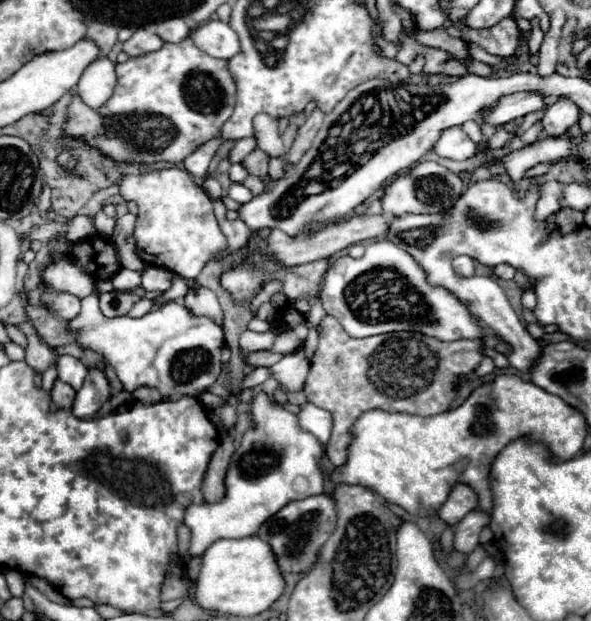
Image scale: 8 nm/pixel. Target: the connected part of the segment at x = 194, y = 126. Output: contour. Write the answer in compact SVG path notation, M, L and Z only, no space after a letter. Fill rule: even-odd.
M187 37L179 43L165 43L159 51L131 57L125 63L117 63L115 93L99 109L87 107L73 91L67 121L63 123L63 135L71 139L81 139L89 147L97 149L101 155L119 163L183 163L183 159L189 157L197 147L221 135L221 127L231 117L233 107L235 83L229 75L227 61L209 57L193 45L191 37Z

